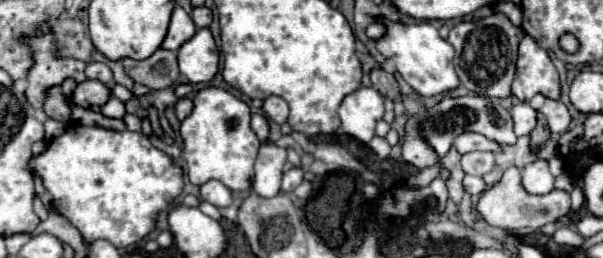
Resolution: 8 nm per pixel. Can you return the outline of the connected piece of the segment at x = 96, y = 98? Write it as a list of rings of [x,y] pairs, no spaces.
[[[83,81],[75,87],[75,91],[69,97],[73,101],[73,105],[79,107],[95,107],[95,105],[103,105],[109,99],[109,87],[99,83],[99,81]]]

